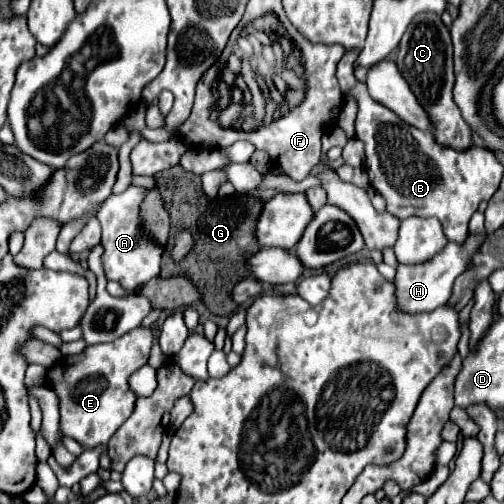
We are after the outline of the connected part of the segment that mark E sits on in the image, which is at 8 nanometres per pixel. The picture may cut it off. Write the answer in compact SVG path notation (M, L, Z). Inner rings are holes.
M135 327L117 341L87 347L81 355L61 359L47 375L61 403L61 431L79 441L85 449L105 445L135 409L137 395L129 387L129 377L147 365L153 347L151 329Z

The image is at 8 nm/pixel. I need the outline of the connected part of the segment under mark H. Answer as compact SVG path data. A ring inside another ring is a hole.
M469 235L465 245L457 245L457 243L447 243L447 247L443 249L443 253L435 255L431 261L423 263L423 265L399 265L397 269L397 277L395 277L395 299L397 299L397 309L401 313L407 315L415 315L415 313L429 313L435 311L437 307L443 307L449 297L451 297L451 289L453 289L453 281L465 271L467 261L471 259L471 255L477 251L477 247L483 243L483 237L475 237Z

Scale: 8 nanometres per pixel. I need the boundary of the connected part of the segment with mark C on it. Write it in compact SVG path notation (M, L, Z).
M419 13L411 21L411 25L407 27L407 31L399 43L395 63L401 71L401 75L411 85L419 103L425 107L425 111L433 119L433 135L437 139L437 143L447 145L451 149L459 149L459 151L473 147L471 129L463 121L459 107L455 105L453 93L451 93L455 77L453 77L453 45L451 45L449 29L443 25L443 21L437 13Z

